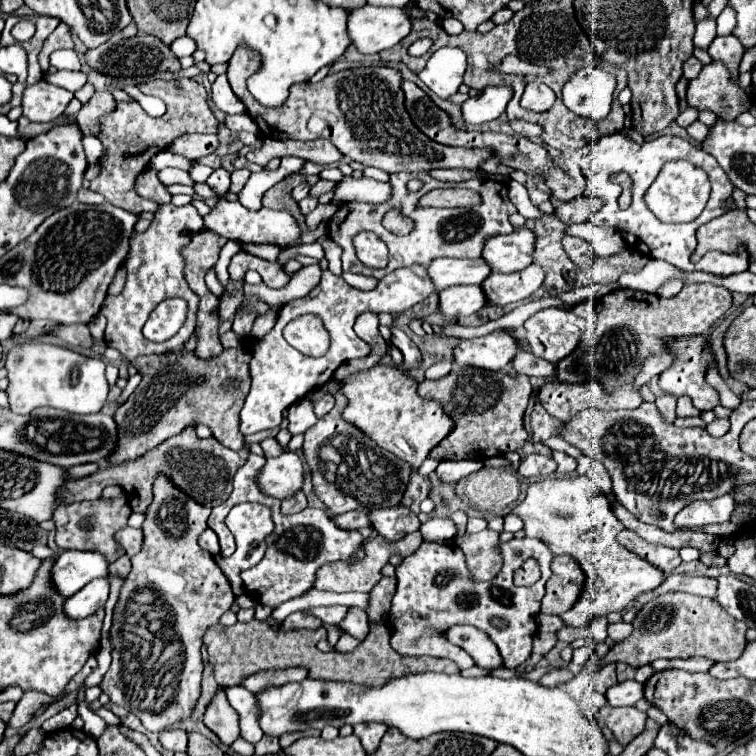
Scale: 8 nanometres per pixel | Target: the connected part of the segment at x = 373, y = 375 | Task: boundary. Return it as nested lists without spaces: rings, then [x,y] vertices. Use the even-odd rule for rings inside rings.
[[[378,364],[366,372],[352,374],[344,380],[342,394],[348,398],[342,418],[370,436],[380,448],[392,452],[400,460],[406,460],[416,470],[428,456],[428,452],[452,430],[452,420],[442,412],[434,400],[418,398],[418,382],[396,366]]]

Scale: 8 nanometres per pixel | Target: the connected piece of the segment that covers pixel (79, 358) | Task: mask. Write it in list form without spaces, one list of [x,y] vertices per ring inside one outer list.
[[[18,344],[6,356],[8,370],[8,398],[10,410],[28,414],[36,406],[52,406],[72,414],[98,412],[108,396],[108,382],[104,376],[104,360],[88,358],[72,350],[50,344]]]

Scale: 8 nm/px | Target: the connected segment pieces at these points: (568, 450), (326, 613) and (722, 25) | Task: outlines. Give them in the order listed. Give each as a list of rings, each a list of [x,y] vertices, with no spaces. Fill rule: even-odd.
[[[559,435],[549,438],[548,440],[544,441],[543,444],[550,450],[558,450],[574,458],[578,458],[583,455],[578,448],[566,442]]]
[[[318,606],[318,608],[308,608],[304,612],[310,612],[310,616],[320,618],[324,624],[340,624],[346,618],[346,612],[350,606]]]
[[[729,7],[722,10],[722,14],[718,16],[718,34],[732,34],[734,32],[734,26],[736,26],[736,16]]]

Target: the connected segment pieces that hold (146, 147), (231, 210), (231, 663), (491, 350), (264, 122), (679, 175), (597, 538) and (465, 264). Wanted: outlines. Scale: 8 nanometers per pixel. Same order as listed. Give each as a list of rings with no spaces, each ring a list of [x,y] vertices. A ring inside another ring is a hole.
[[[180,78],[180,80],[172,80],[172,82],[154,80],[154,82],[140,84],[138,88],[144,94],[162,98],[166,102],[166,114],[160,118],[150,118],[138,102],[118,102],[116,110],[102,118],[102,130],[100,130],[98,138],[102,140],[102,144],[106,148],[106,156],[100,160],[102,174],[90,182],[90,188],[94,192],[100,192],[110,204],[124,208],[132,214],[154,212],[158,208],[156,202],[146,200],[134,192],[134,180],[142,170],[148,168],[150,158],[156,152],[164,150],[174,138],[178,138],[182,134],[190,134],[190,132],[214,134],[216,124],[218,124],[212,114],[212,108],[208,106],[206,90],[196,80],[190,80],[190,78]],[[122,118],[126,120],[126,126],[128,126],[126,128],[128,140],[122,140]]]
[[[216,168],[206,184],[218,194],[218,202],[216,206],[210,210],[210,214],[204,216],[204,228],[226,238],[226,240],[236,240],[240,244],[276,244],[276,246],[292,246],[292,244],[300,244],[298,242],[298,224],[292,218],[290,212],[280,212],[280,210],[270,210],[270,208],[260,208],[258,212],[252,212],[248,208],[244,208],[240,202],[228,202],[226,194],[230,188],[230,172],[224,168]]]
[[[252,620],[248,624],[236,622],[230,628],[222,628],[220,624],[208,628],[204,634],[204,644],[208,648],[208,656],[214,658],[210,662],[214,666],[214,676],[220,686],[236,686],[244,676],[264,670],[264,668],[284,668],[284,666],[306,666],[310,670],[312,678],[320,680],[350,680],[356,684],[384,684],[388,678],[396,678],[408,672],[448,672],[456,674],[460,672],[458,666],[450,660],[440,658],[426,658],[426,656],[402,656],[396,654],[394,648],[388,642],[388,628],[380,622],[370,623],[370,632],[360,646],[350,654],[338,654],[338,652],[320,652],[316,648],[318,640],[327,639],[326,628],[318,630],[272,630],[268,622]]]
[[[496,330],[482,338],[462,340],[454,348],[454,362],[460,368],[482,368],[482,370],[502,370],[510,364],[514,354],[520,350],[516,340],[504,330]]]
[[[241,44],[228,62],[228,80],[234,94],[246,104],[248,114],[256,120],[260,134],[264,138],[290,138],[290,140],[316,140],[318,134],[308,130],[308,120],[316,110],[326,108],[336,114],[336,124],[322,132],[324,138],[330,138],[334,146],[352,160],[374,166],[386,172],[428,172],[432,168],[468,168],[478,170],[494,152],[484,148],[452,148],[442,146],[428,136],[424,136],[410,120],[404,108],[404,92],[400,88],[402,76],[398,70],[380,66],[380,68],[356,68],[328,74],[322,82],[302,82],[290,88],[290,96],[284,106],[262,108],[246,88],[248,75],[261,66],[260,55]],[[292,108],[292,110],[290,110]]]
[[[668,162],[648,188],[644,202],[662,222],[678,224],[690,222],[701,214],[709,199],[710,191],[711,185],[706,172],[694,170],[694,166],[688,162]]]
[[[550,476],[534,482],[528,486],[526,498],[510,514],[522,516],[526,536],[542,540],[554,554],[570,554],[584,570],[586,584],[578,604],[560,616],[566,626],[582,628],[590,626],[598,616],[624,612],[640,594],[652,592],[664,580],[664,574],[658,568],[638,558],[616,540],[616,534],[624,526],[612,512],[608,498],[590,482],[588,476]],[[558,514],[566,514],[568,518],[560,518]]]
[[[438,258],[426,268],[436,292],[450,288],[450,286],[462,286],[462,284],[482,284],[482,280],[488,278],[492,272],[484,258],[468,260],[468,258]]]

